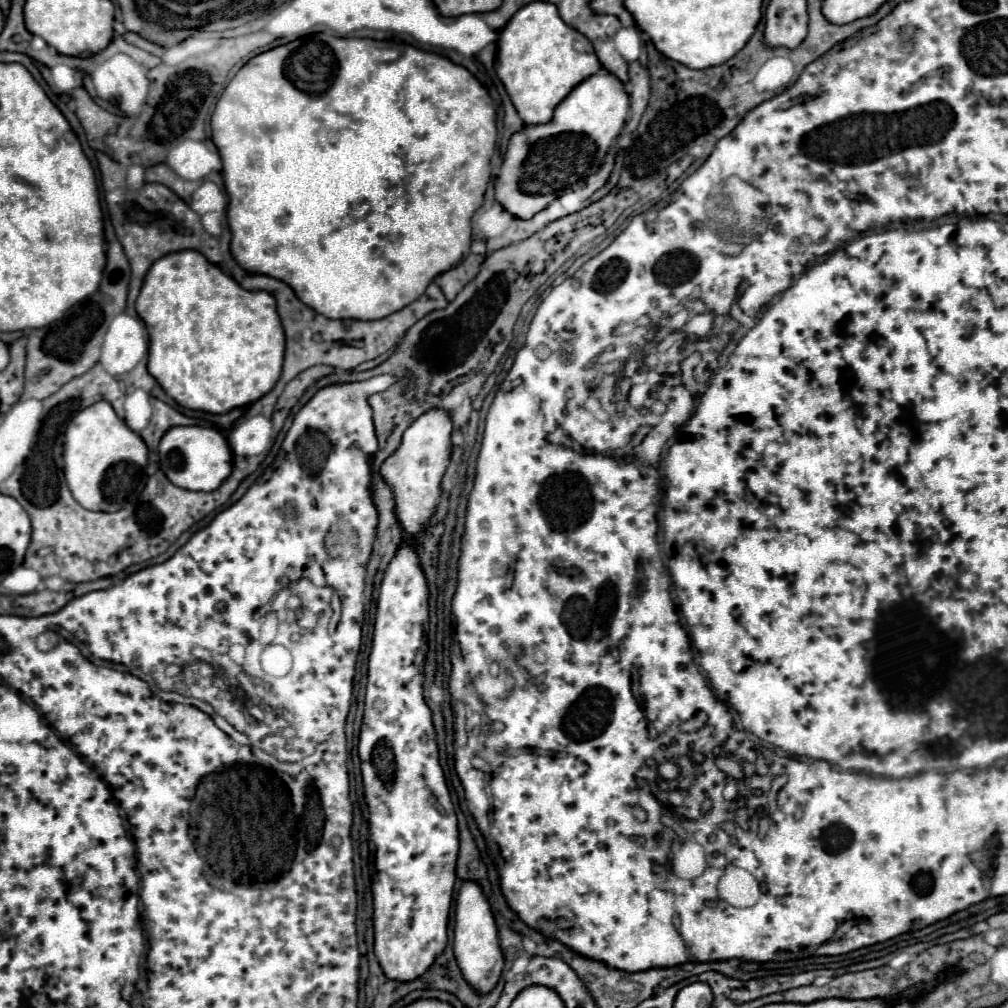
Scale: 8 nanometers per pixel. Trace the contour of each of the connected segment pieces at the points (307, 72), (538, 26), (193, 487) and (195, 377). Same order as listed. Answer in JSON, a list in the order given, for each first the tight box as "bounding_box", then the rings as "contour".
[{"bounding_box":[212,33,496,321],"contour":[[[316,33],[316,35],[308,35],[302,39],[296,39],[292,43],[274,47],[270,51],[264,51],[260,55],[256,55],[254,59],[250,59],[238,73],[236,77],[228,83],[228,87],[224,89],[222,97],[216,103],[216,109],[212,113],[212,139],[214,145],[220,151],[224,169],[224,187],[228,193],[228,225],[232,231],[232,255],[236,257],[236,261],[246,267],[246,271],[254,271],[254,273],[262,273],[262,275],[270,275],[274,279],[282,279],[286,285],[290,285],[294,289],[294,293],[298,295],[298,299],[302,303],[306,303],[308,307],[312,307],[314,311],[318,311],[320,315],[328,317],[328,319],[360,319],[360,321],[370,321],[370,319],[382,319],[386,315],[392,315],[396,311],[400,311],[402,307],[410,305],[412,301],[416,301],[420,295],[424,295],[426,287],[432,283],[432,279],[436,275],[440,275],[442,271],[448,271],[450,267],[456,267],[462,259],[466,259],[466,255],[470,253],[470,217],[474,215],[474,211],[482,205],[484,201],[484,191],[490,179],[490,157],[494,155],[496,149],[496,119],[494,119],[494,107],[492,107],[492,99],[488,95],[488,91],[480,85],[480,81],[464,67],[452,63],[448,57],[442,57],[438,53],[430,53],[430,51],[422,51],[418,47],[406,45],[406,43],[394,43],[394,41],[374,41],[374,39],[354,39],[354,37],[334,37],[334,35],[326,35],[326,33]]]},{"bounding_box":[496,3,600,125],"contour":[[[528,3],[500,31],[496,73],[526,125],[548,123],[556,105],[600,67],[588,37],[566,25],[552,3]]]},{"bounding_box":[158,427,232,491],"contour":[[[172,427],[158,447],[160,469],[178,487],[188,491],[214,491],[232,471],[232,451],[224,435],[208,427]]]},{"bounding_box":[136,251,284,415],"contour":[[[178,251],[158,259],[144,279],[136,299],[136,311],[150,335],[148,371],[182,407],[222,415],[258,401],[262,395],[270,393],[280,379],[284,329],[276,311],[276,299],[266,291],[248,291],[240,287],[198,251]]]}]

